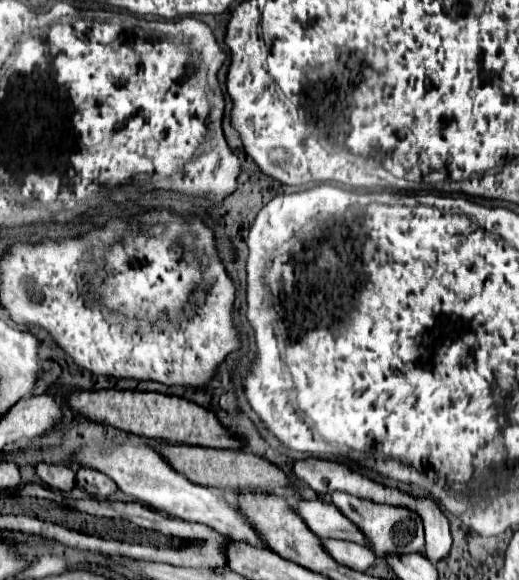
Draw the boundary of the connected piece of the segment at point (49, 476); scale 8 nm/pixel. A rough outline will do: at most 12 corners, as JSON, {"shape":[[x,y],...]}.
{"shape":[[36,463],[36,475],[54,491],[74,489],[66,465]]}

